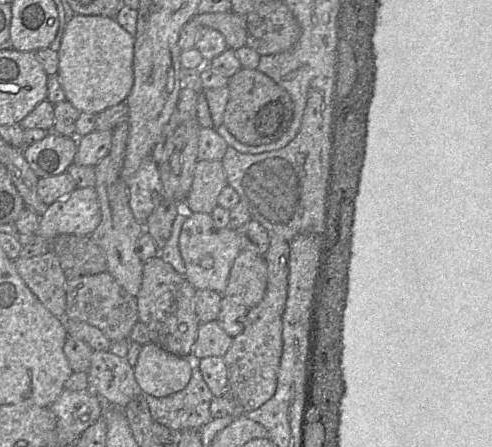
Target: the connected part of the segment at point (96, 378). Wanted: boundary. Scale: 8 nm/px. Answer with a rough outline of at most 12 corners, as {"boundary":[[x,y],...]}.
{"boundary":[[93,350],[88,390],[123,410],[143,394],[124,351]]}

